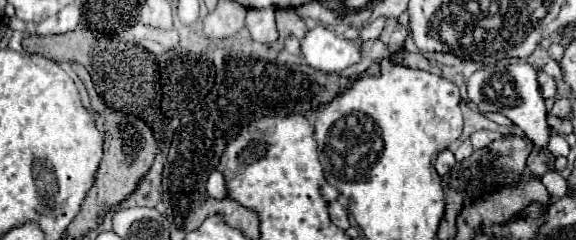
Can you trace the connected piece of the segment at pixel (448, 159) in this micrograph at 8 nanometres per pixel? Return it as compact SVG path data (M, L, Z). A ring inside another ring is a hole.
M442 151L440 155L438 155L438 159L436 159L436 171L438 171L438 175L446 175L452 167L454 167L454 163L456 163L456 159L454 159L454 153L452 151Z

